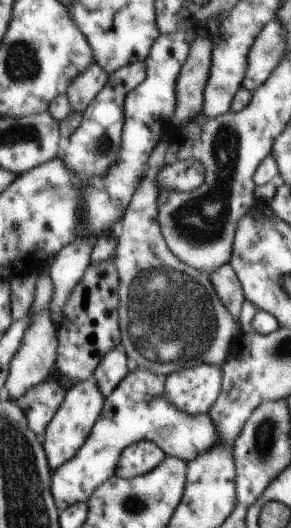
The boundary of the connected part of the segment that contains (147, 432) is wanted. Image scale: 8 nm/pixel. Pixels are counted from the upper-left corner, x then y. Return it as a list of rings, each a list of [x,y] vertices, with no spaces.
[[[130,370],[121,384],[104,400],[103,408],[89,438],[81,450],[63,466],[50,471],[51,494],[59,512],[68,506],[86,502],[96,488],[116,475],[121,451],[128,445],[141,441],[151,441],[167,455],[191,462],[198,454],[213,450],[219,442],[215,424],[209,414],[192,415],[177,410],[165,398],[165,379],[145,370]]]

